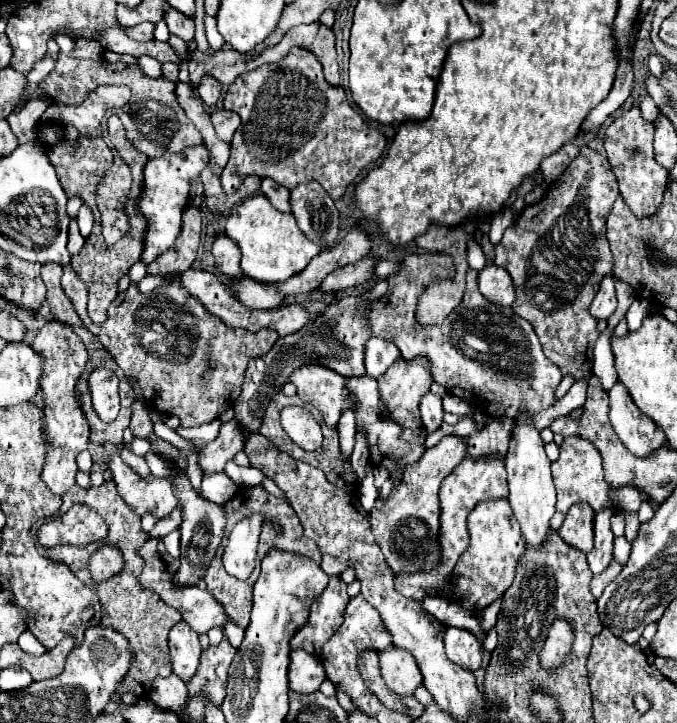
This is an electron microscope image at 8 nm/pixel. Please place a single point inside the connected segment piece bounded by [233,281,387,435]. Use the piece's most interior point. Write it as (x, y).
(335, 340)

